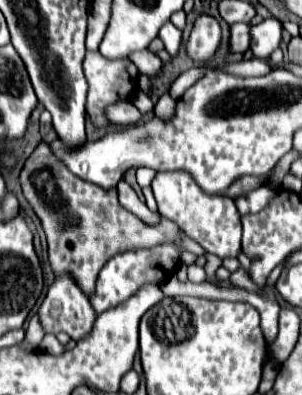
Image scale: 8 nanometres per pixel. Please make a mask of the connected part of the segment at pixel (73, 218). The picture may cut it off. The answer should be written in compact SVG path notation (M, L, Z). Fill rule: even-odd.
M40 142L32 156L26 160L20 172L20 184L26 200L42 220L54 274L70 272L76 284L80 284L86 294L94 292L100 268L114 254L130 248L150 248L174 240L182 250L204 256L204 248L200 248L200 244L196 244L192 238L180 236L180 228L172 220L160 216L160 222L150 226L138 216L124 210L112 192L106 192L92 182L72 176L72 172L68 172L68 168L56 158L48 142Z

